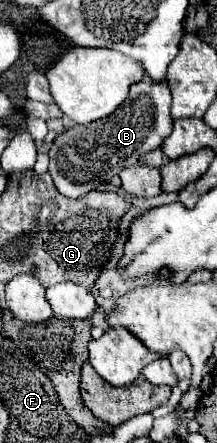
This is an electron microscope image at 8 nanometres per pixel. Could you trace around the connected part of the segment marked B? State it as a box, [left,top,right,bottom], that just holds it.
[49,82,173,198]

